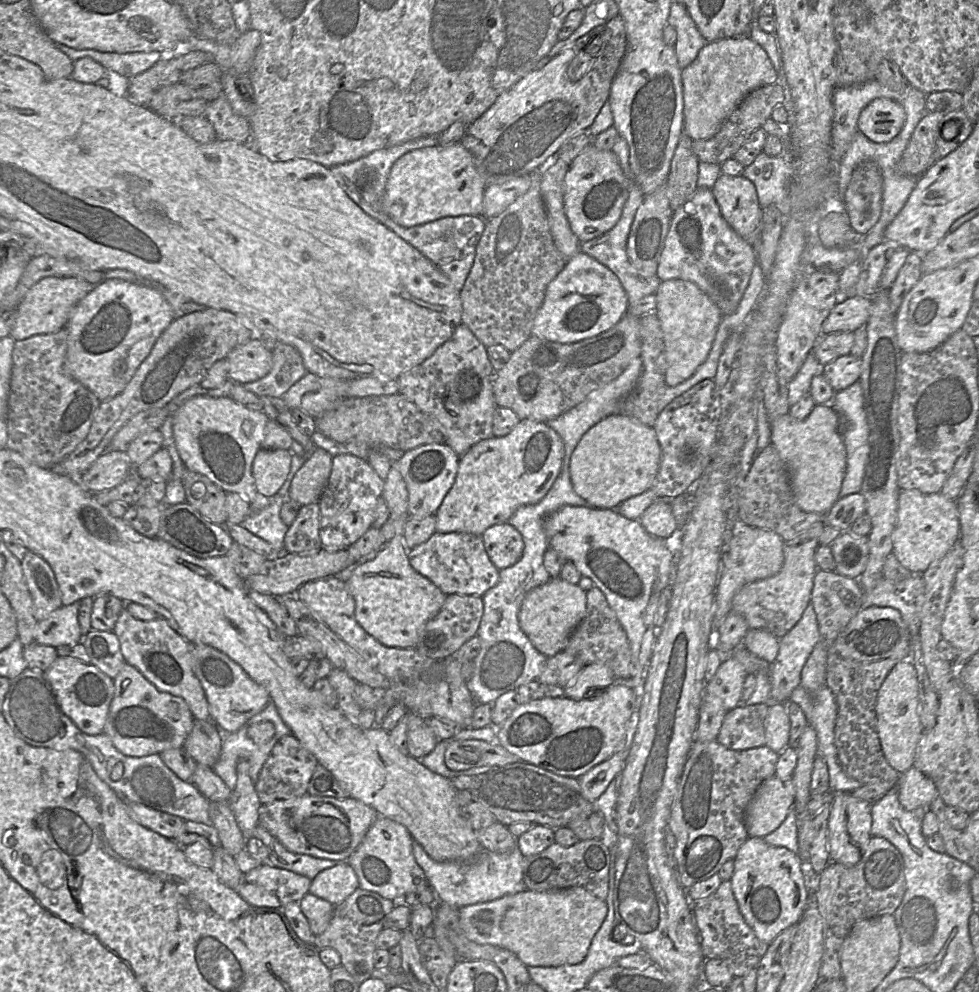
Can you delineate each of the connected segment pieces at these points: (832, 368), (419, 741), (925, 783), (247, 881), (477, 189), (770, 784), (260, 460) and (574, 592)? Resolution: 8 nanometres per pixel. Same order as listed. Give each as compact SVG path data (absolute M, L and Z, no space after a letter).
M852 354L842 355L821 368L821 373L835 392L858 381L861 372L862 360Z
M407 711L408 715L408 753L414 758L422 758L432 752L439 739L426 721L416 714Z
M915 766L900 775L897 789L899 802L908 811L919 807L929 808L940 797L932 779Z
M265 862L244 873L235 891L252 906L283 909L290 902L299 902L311 883L304 875Z
M460 143L412 150L392 166L382 209L404 227L422 225L447 216L482 215L486 185L472 154Z
M775 775L756 790L745 810L745 825L750 837L764 838L786 819L795 801L793 779L781 780Z
M260 448L252 464L252 476L257 492L274 496L285 482L291 464L290 450Z
M560 577L530 590L519 611L519 625L533 646L547 658L564 651L568 640L586 614L586 591Z

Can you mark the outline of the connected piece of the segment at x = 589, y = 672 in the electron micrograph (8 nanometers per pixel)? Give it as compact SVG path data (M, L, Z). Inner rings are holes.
M593 663L584 666L576 678L564 688L564 696L582 700L616 683L612 670L605 664Z

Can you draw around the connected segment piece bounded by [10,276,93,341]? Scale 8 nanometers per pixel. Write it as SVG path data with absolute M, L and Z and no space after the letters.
M49 276L34 284L16 308L16 320L10 336L15 341L56 333L66 326L75 305L92 289L87 281L75 277Z

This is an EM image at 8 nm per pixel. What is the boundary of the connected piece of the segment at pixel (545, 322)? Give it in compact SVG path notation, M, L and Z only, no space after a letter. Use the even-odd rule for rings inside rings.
M579 251L548 284L531 336L563 344L579 342L611 329L628 311L628 296L619 278L608 267Z

